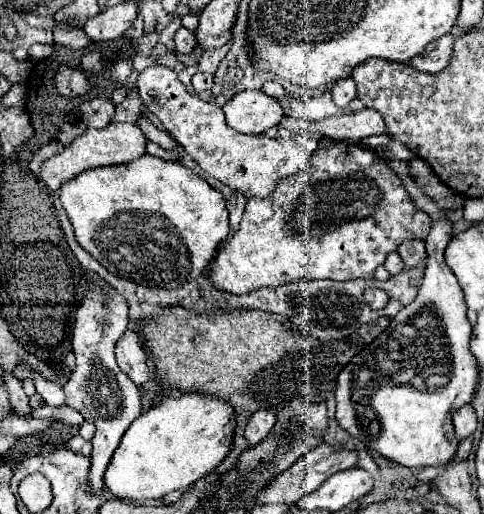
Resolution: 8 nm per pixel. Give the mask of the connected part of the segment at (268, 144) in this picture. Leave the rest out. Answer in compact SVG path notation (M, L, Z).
M152 65L138 73L138 95L142 97L146 109L154 113L164 129L184 147L184 151L212 177L228 185L232 191L244 195L244 199L266 199L272 195L278 179L302 171L318 141L310 135L296 135L292 139L276 139L268 135L244 135L228 127L220 107L206 103L192 95L186 85L178 79L176 71L164 65Z

